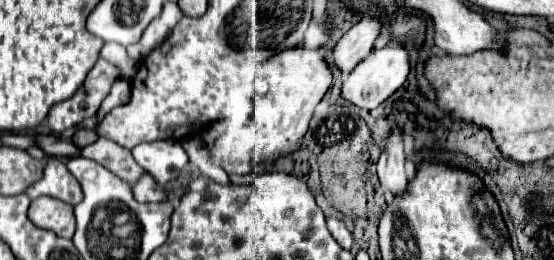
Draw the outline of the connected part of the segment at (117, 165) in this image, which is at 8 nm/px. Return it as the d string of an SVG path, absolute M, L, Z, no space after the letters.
M99 137L93 145L85 147L81 151L81 157L87 157L87 159L101 163L103 167L113 171L117 177L121 177L127 183L135 183L145 173L135 163L129 149L121 147L119 143L113 143L111 139L105 139L105 137Z

